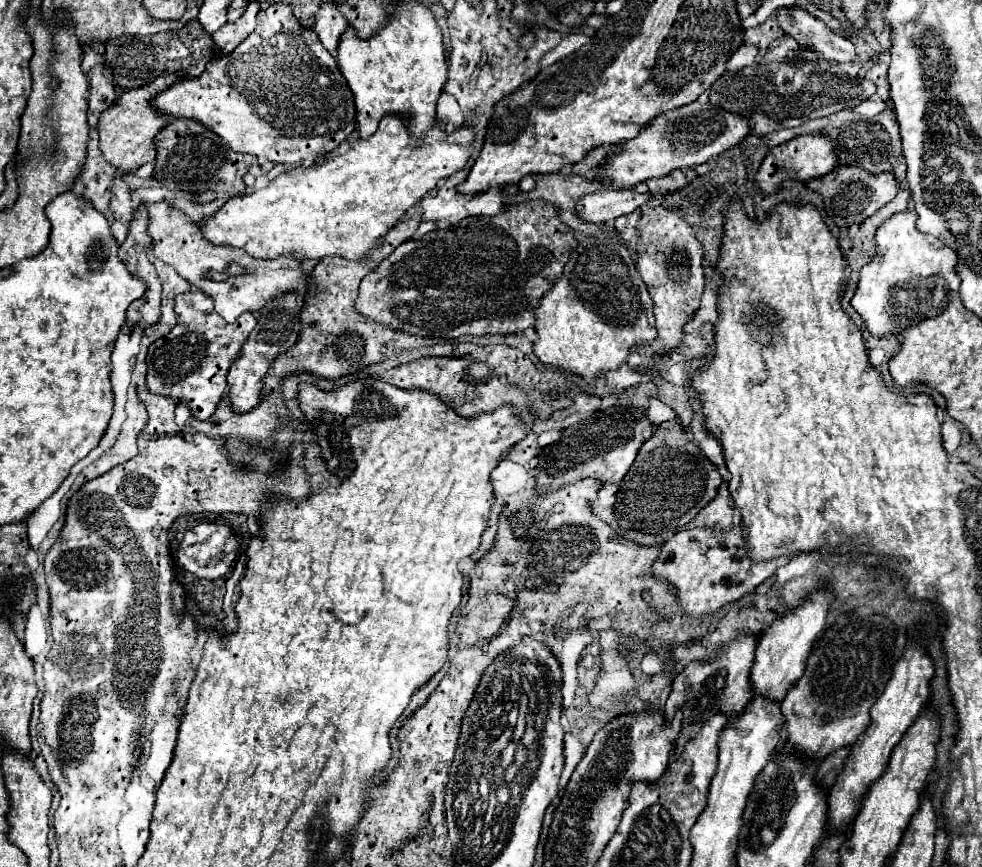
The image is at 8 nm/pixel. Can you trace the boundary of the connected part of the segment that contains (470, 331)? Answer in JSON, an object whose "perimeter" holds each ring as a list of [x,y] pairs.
{"perimeter":[[[528,202],[522,204],[514,204],[512,208],[508,208],[506,212],[498,212],[496,216],[468,216],[464,220],[460,220],[454,226],[448,228],[436,228],[428,234],[424,234],[418,240],[408,240],[404,244],[400,244],[388,258],[384,258],[376,270],[368,272],[360,284],[360,292],[356,298],[356,306],[354,310],[378,324],[384,324],[386,328],[392,330],[402,330],[406,334],[414,334],[414,336],[430,336],[430,338],[460,338],[460,336],[486,336],[486,334],[518,334],[524,332],[526,328],[534,328],[536,324],[536,308],[540,306],[542,296],[554,286],[556,278],[560,276],[560,272],[564,270],[570,254],[576,250],[578,240],[574,236],[574,230],[570,226],[566,226],[560,220],[560,210],[554,204],[542,204],[542,206],[532,206]]]}

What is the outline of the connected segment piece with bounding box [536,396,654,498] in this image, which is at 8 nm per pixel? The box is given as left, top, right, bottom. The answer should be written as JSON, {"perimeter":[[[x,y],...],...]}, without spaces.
{"perimeter":[[[620,396],[616,406],[610,406],[604,412],[596,412],[580,424],[564,430],[556,444],[550,444],[538,452],[536,496],[542,498],[548,492],[562,488],[564,484],[574,484],[590,476],[600,484],[618,484],[630,470],[640,446],[652,436],[652,432],[654,426],[650,430],[646,414],[632,404],[626,404],[626,396]]]}

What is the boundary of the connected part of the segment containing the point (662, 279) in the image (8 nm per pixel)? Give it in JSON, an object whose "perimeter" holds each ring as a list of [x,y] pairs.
{"perimeter":[[[674,170],[666,176],[652,178],[646,182],[650,186],[650,192],[654,200],[646,206],[642,206],[642,216],[638,222],[640,232],[640,248],[638,252],[638,272],[648,286],[648,292],[654,300],[654,318],[658,328],[658,338],[652,344],[642,344],[632,352],[628,358],[628,366],[634,372],[640,372],[644,368],[656,370],[656,362],[674,352],[684,338],[684,324],[688,324],[694,316],[694,312],[700,308],[700,300],[704,294],[704,272],[702,272],[702,244],[696,240],[692,228],[682,220],[678,210],[666,210],[662,206],[662,196],[668,192],[680,190],[680,186],[686,184],[686,178],[682,170]]]}

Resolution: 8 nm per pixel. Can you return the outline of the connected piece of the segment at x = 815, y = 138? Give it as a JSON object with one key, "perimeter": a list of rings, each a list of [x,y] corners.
{"perimeter":[[[820,134],[796,136],[796,140],[784,142],[782,146],[776,146],[766,154],[754,182],[756,182],[758,190],[764,196],[768,196],[768,194],[774,194],[776,190],[780,190],[784,180],[796,180],[796,182],[806,184],[812,178],[826,176],[828,172],[832,172],[834,166],[836,166],[836,154],[832,154],[832,144],[830,144],[828,136],[820,136]]]}

